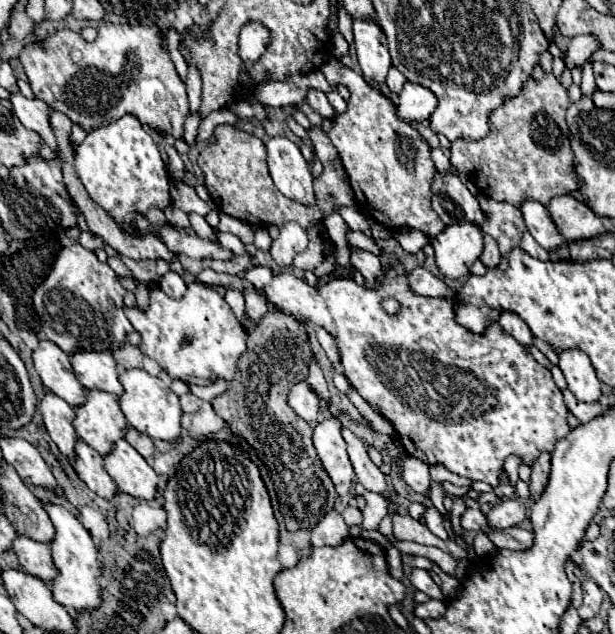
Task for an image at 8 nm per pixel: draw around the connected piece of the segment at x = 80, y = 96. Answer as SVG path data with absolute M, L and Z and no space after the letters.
M139 19L133 23L101 25L99 37L93 43L65 27L45 39L25 43L19 61L35 97L69 115L69 119L85 131L117 121L129 113L137 117L141 125L181 139L183 119L189 113L187 85L163 45L163 35L165 29L161 25Z

